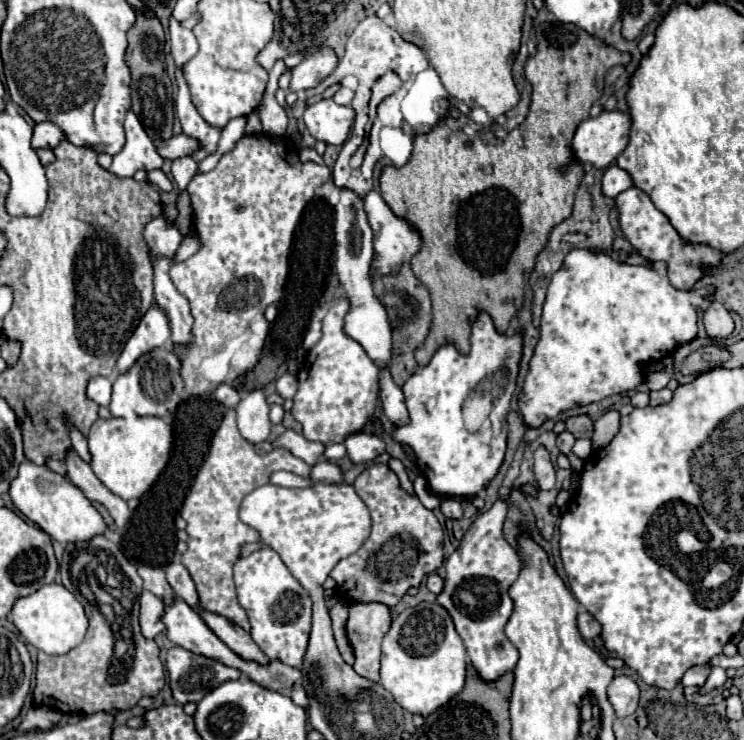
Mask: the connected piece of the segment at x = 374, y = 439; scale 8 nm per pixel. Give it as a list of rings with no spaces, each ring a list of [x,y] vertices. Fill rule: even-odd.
[[[354,433],[346,439],[346,449],[348,449],[348,459],[356,463],[366,463],[376,459],[378,455],[385,452],[386,445],[380,436],[370,435],[370,433]]]

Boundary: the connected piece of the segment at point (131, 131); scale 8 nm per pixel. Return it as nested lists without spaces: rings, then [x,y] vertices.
[[[132,111],[126,115],[124,129],[126,129],[126,143],[122,151],[114,155],[114,161],[108,167],[108,171],[124,179],[124,177],[134,177],[138,169],[146,169],[146,171],[160,169],[164,159],[156,153],[156,145],[146,135],[142,123]]]

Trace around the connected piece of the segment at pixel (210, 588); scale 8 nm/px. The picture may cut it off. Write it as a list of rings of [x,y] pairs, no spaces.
[[[230,409],[220,421],[212,437],[208,457],[194,477],[192,489],[180,509],[180,515],[188,523],[188,549],[182,553],[180,559],[196,583],[198,607],[208,613],[220,613],[244,631],[250,629],[250,623],[234,591],[232,565],[238,561],[244,543],[258,541],[258,533],[246,533],[246,525],[238,519],[238,507],[246,493],[268,485],[274,471],[290,471],[300,477],[308,477],[310,465],[306,465],[302,459],[294,457],[286,449],[274,449],[270,453],[258,455],[254,445],[240,435],[236,427],[236,413]]]

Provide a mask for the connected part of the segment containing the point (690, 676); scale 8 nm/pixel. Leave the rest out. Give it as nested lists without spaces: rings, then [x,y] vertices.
[[[696,665],[696,667],[690,667],[684,677],[682,677],[682,685],[684,687],[698,687],[706,681],[710,673],[710,665]]]

